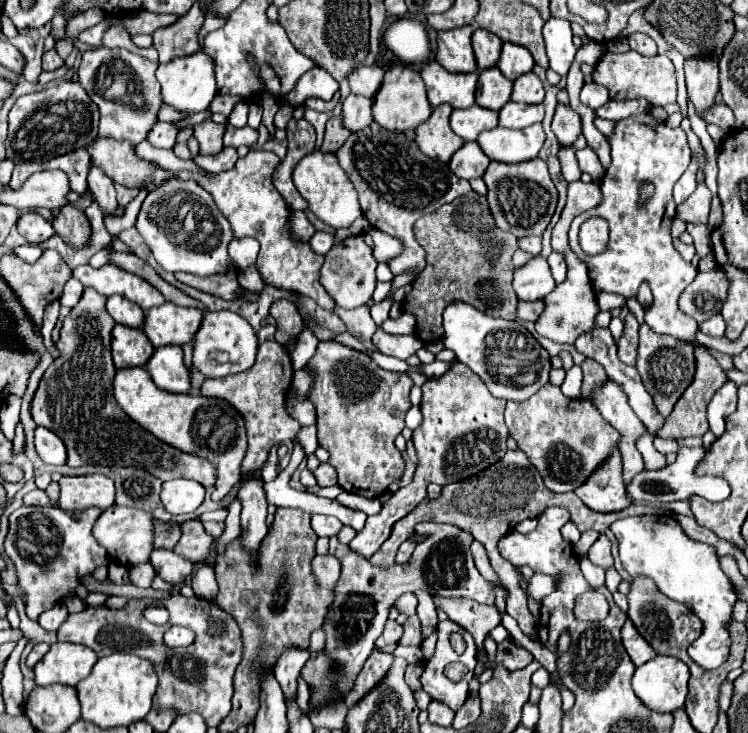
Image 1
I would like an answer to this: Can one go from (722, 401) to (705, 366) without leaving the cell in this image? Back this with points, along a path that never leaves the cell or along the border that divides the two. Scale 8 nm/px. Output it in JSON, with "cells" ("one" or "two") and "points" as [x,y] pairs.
{"cells":"two","points":[[709,430],[707,406],[716,394],[716,391],[729,380]]}

